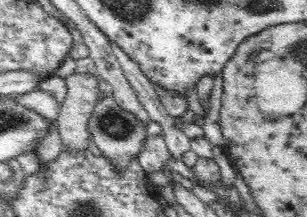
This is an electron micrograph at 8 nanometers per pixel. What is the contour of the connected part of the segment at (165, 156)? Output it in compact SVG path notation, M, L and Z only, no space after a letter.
M153 120L151 122L152 124L146 130L146 139L143 144L145 149L139 154L139 161L147 173L162 171L171 156L163 129Z

